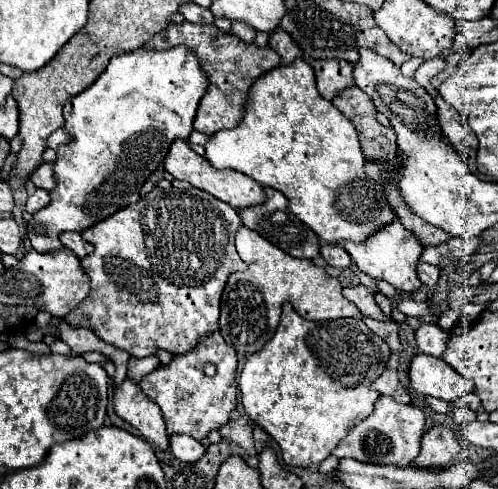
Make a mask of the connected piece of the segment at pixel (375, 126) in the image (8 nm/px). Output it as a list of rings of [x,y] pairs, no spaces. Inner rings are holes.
[[[350,86],[342,90],[332,104],[348,116],[362,144],[362,152],[368,162],[390,162],[392,154],[396,154],[396,134],[392,128],[386,128],[376,122],[374,102],[364,94],[358,86]]]

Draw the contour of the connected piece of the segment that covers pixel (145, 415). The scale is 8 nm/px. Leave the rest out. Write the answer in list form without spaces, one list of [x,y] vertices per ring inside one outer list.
[[[128,378],[114,394],[114,410],[116,414],[140,430],[140,434],[158,446],[160,450],[168,450],[168,432],[164,426],[164,418],[156,402],[146,398],[136,382]]]

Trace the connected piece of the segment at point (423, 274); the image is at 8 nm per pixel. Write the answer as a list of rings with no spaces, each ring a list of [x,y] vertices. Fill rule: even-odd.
[[[418,264],[418,268],[416,268],[416,272],[418,272],[418,278],[428,286],[428,288],[434,288],[436,284],[438,284],[438,276],[440,276],[440,270],[438,270],[438,266],[432,266],[432,264]]]

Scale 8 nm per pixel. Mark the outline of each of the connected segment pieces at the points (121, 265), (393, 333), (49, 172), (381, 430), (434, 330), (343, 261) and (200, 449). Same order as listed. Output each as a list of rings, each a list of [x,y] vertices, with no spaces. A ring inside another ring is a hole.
[[[154,188],[146,194],[146,200],[140,198],[136,204],[118,210],[104,222],[82,232],[82,238],[94,246],[94,252],[82,260],[82,266],[90,276],[92,292],[64,320],[72,326],[82,326],[84,322],[84,326],[96,330],[104,342],[110,342],[136,358],[150,356],[158,348],[172,354],[186,354],[202,336],[218,330],[224,284],[232,272],[246,270],[246,264],[234,248],[234,234],[238,228],[238,212],[208,192],[198,188]],[[142,212],[146,212],[146,236],[142,228]]]
[[[362,318],[366,322],[366,326],[374,332],[374,334],[380,334],[380,336],[386,336],[386,342],[392,350],[392,354],[398,354],[400,352],[400,340],[398,340],[398,326],[394,320],[388,320],[388,322],[380,322],[380,320],[372,320],[372,318]]]
[[[42,162],[38,170],[34,170],[34,174],[30,176],[30,180],[44,190],[54,190],[56,188],[56,178],[54,178],[54,164],[50,162]]]
[[[380,396],[374,412],[354,426],[332,452],[336,458],[354,458],[358,462],[380,466],[408,466],[420,454],[420,438],[426,428],[424,412],[412,404],[398,404],[394,398]]]
[[[422,324],[416,330],[416,344],[424,354],[442,356],[442,352],[446,350],[446,342],[448,342],[448,334],[440,330],[436,324]]]
[[[324,244],[320,248],[320,254],[322,258],[330,264],[330,266],[336,266],[336,268],[348,268],[352,264],[352,258],[348,256],[348,252],[342,248],[342,246],[330,246],[330,244]]]
[[[178,434],[178,436],[170,436],[170,452],[174,454],[174,458],[192,464],[204,456],[206,448],[198,440],[184,436],[184,434]]]

